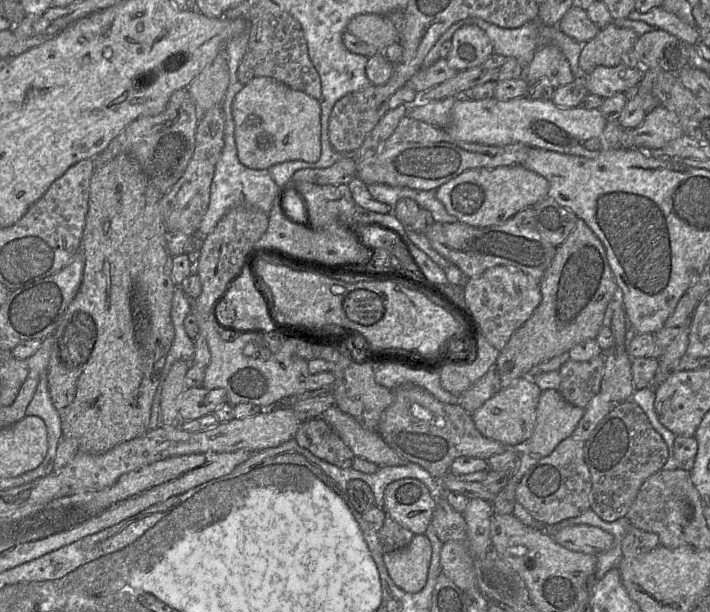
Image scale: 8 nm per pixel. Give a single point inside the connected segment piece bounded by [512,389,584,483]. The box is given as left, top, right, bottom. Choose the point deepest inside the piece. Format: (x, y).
(557, 419)

